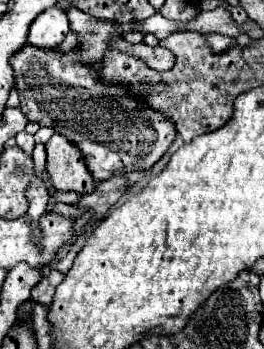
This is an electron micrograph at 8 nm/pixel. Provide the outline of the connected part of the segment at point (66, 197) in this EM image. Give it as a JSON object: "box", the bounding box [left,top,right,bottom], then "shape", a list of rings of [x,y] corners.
{"box":[47,191,81,212],"shape":[[[57,191],[52,197],[50,197],[48,205],[47,205],[47,212],[50,212],[52,207],[60,202],[64,204],[74,204],[80,199],[81,195],[76,192],[59,192]]]}

